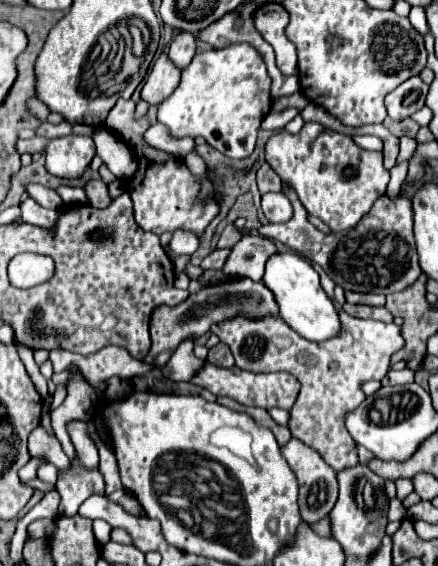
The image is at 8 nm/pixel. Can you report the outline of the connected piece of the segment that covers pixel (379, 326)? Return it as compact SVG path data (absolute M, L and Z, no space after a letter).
M340 306L338 312L344 326L342 334L320 344L300 338L300 334L288 328L280 316L266 316L260 320L246 320L240 316L212 326L212 332L220 338L220 342L228 344L232 350L238 368L252 372L284 370L298 378L302 390L296 406L290 410L288 428L294 438L318 450L336 472L358 464L358 444L346 430L344 416L364 402L366 394L362 392L362 384L384 378L391 368L392 354L404 348L400 326L394 322L386 324L378 320L360 320L342 312Z

